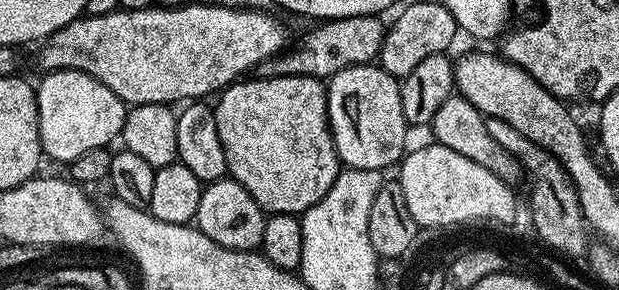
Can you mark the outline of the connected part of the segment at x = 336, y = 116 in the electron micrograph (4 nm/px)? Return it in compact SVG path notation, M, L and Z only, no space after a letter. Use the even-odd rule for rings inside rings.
M377 63L349 65L328 78L325 111L329 114L337 160L342 166L376 171L400 162L402 150L389 149L393 144L403 144L407 132L403 107L399 103L400 90L398 78Z

